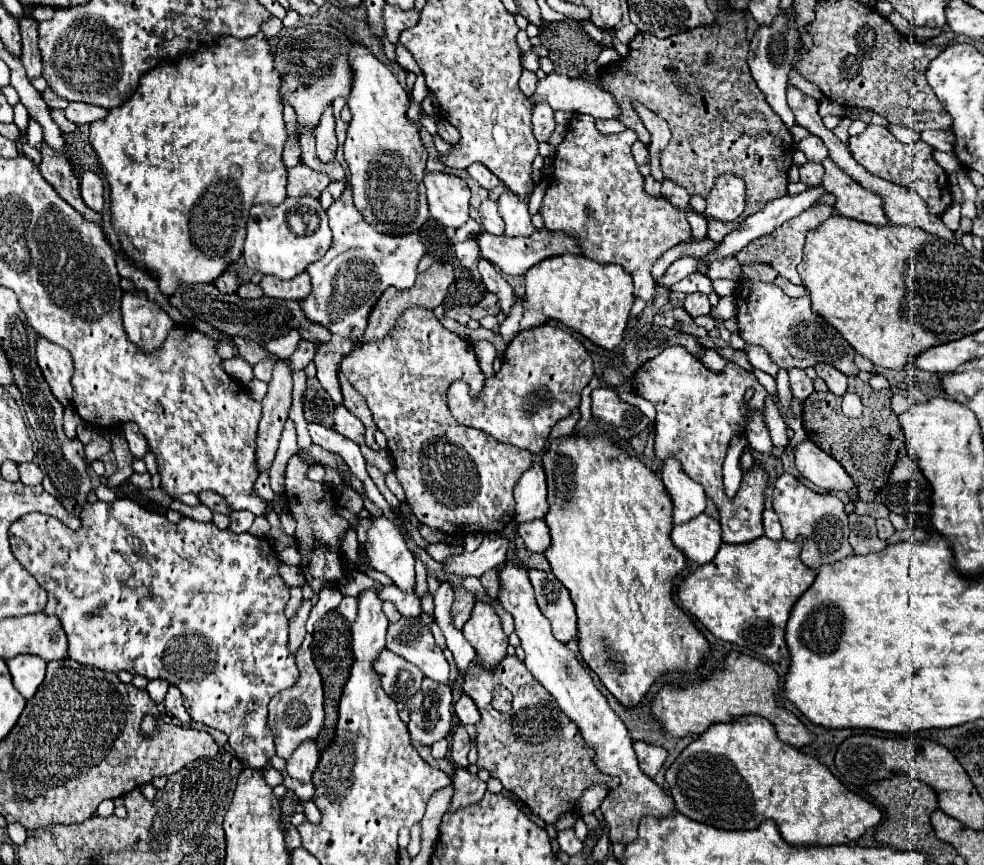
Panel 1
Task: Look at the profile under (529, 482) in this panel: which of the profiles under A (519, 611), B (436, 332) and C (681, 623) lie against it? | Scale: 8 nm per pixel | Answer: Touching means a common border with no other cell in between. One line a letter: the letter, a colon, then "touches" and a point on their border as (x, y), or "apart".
A: apart
B: touches (514, 489)
C: touches (546, 491)

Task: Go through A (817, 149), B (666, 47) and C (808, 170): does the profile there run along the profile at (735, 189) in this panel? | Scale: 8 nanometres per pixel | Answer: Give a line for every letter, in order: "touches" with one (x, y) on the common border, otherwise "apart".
A: apart
B: touches (737, 176)
C: apart

